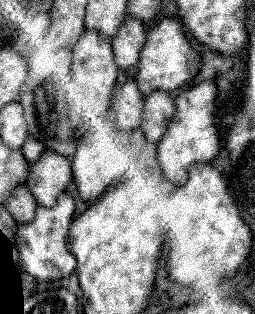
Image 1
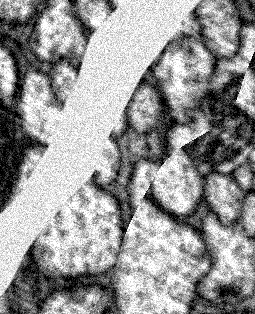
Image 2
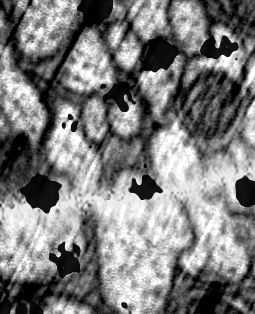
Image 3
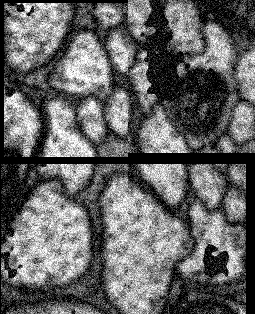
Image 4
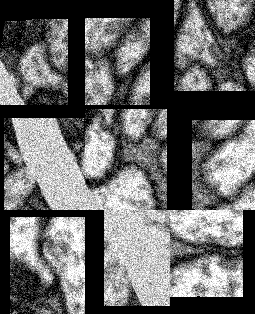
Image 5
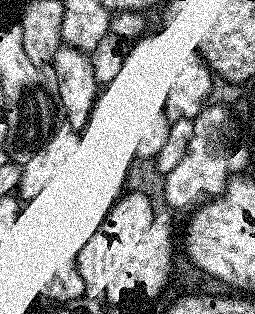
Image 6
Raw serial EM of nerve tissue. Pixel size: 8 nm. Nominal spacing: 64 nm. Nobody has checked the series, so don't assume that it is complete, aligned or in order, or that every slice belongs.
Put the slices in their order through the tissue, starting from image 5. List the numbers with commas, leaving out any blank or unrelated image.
5, 2, 3, 4, 1, 6

